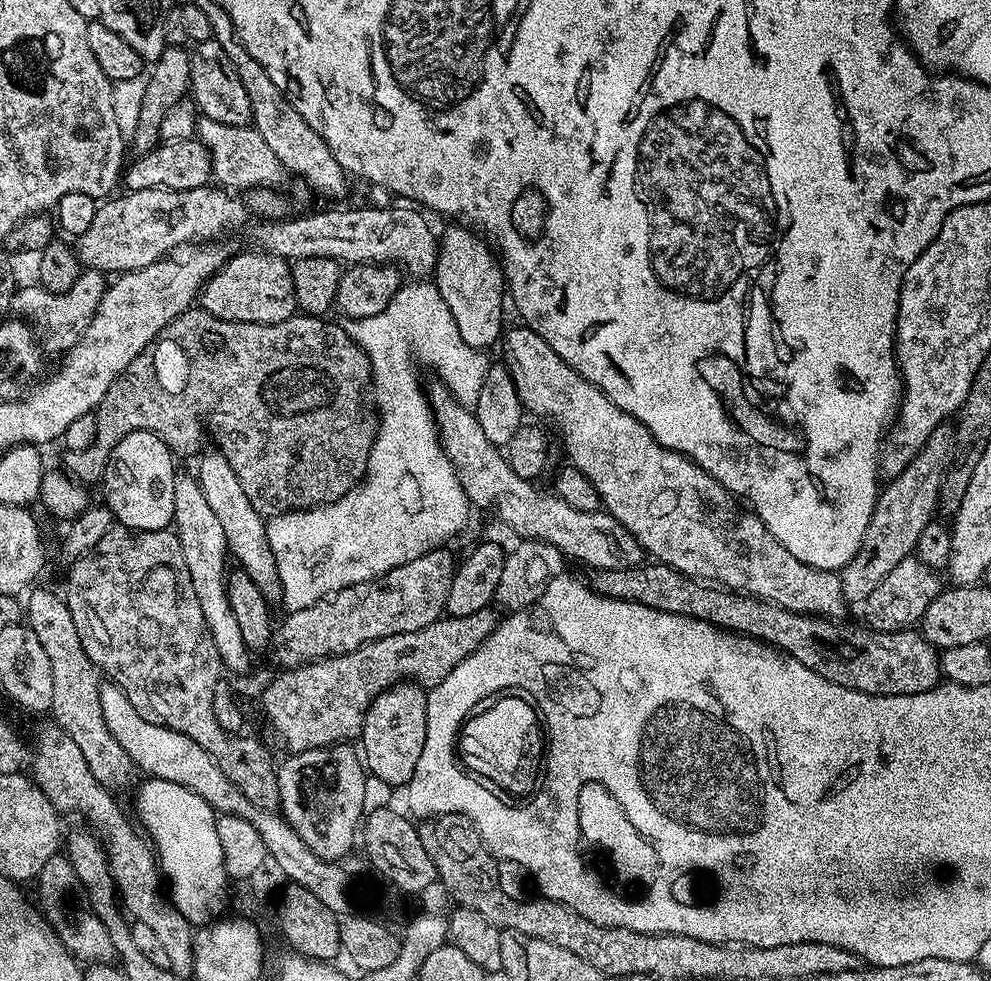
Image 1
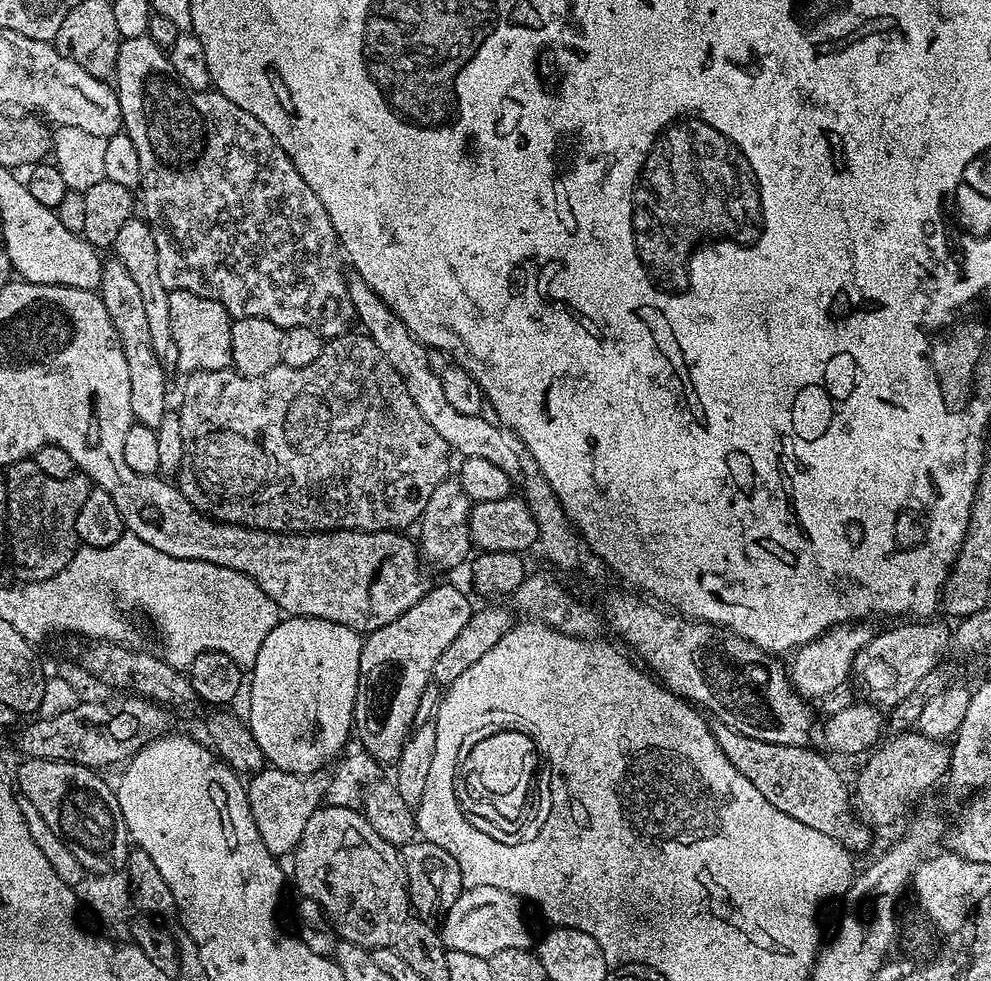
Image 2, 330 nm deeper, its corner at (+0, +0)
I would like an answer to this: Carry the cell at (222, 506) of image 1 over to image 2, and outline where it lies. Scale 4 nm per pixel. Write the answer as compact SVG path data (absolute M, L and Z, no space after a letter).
M143 218L127 220L118 230L118 238L114 238L111 246L115 259L130 270L139 293L142 294L142 303L146 310L146 319L150 325L150 342L154 342L154 354L165 362L175 361L178 348L174 346L174 336L170 330L170 302L168 301L169 291L162 286L162 278L158 278L158 246L154 242L152 227Z

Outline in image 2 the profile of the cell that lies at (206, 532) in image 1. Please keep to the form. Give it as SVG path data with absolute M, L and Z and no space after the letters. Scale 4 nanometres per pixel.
M115 258L105 259L100 266L100 286L98 289L106 314L114 322L116 337L122 354L126 356L126 371L130 374L130 410L133 421L156 429L162 422L165 412L169 411L168 392L164 389L165 361L154 354L154 342L150 342L150 325L146 319L146 310L142 303L142 294L130 275L130 270L122 266Z

